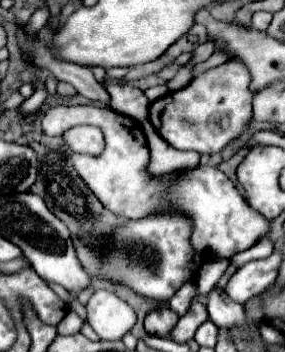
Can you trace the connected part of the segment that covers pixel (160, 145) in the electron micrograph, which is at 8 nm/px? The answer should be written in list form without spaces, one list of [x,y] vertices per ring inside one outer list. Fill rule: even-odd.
[[[149,119],[142,122],[141,127],[151,150],[151,160],[147,164],[147,172],[151,176],[169,174],[177,168],[195,168],[199,164],[199,158],[201,158],[199,152],[171,148],[171,144],[159,136]]]

